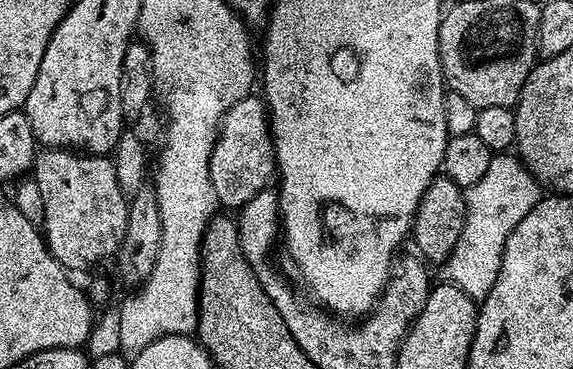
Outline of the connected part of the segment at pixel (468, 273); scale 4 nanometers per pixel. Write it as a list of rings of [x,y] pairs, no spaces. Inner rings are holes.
[[[511,152],[493,155],[486,175],[482,175],[478,183],[464,190],[466,223],[462,227],[462,235],[458,235],[458,243],[454,243],[454,251],[448,260],[443,262],[443,280],[466,291],[466,295],[470,295],[473,301],[483,301],[486,295],[490,295],[494,279],[498,279],[510,231],[514,231],[514,227],[518,227],[518,223],[522,223],[522,219],[530,215],[532,208],[540,202],[541,196],[540,182],[524,166],[519,156]]]

